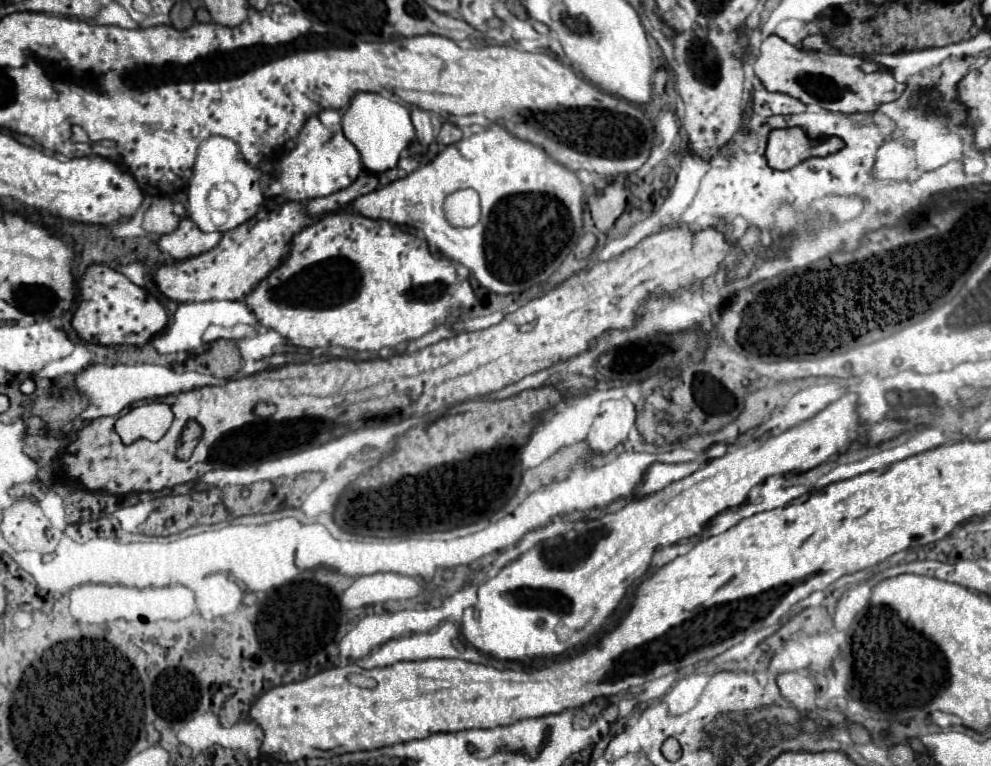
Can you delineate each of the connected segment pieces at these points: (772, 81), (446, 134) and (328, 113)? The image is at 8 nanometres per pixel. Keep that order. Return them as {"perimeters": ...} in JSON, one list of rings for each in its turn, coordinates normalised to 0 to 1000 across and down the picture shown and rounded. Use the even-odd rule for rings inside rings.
{"perimeters":[[[[775,46],[765,64],[755,59],[753,74],[761,77],[761,95],[769,106],[769,111],[775,119],[793,121],[797,127],[807,129],[809,134],[825,134],[829,140],[836,140],[836,145],[844,148],[874,148],[884,145],[888,134],[904,132],[912,116],[910,108],[904,108],[904,103],[894,93],[882,93],[872,95],[866,90],[868,74],[852,72],[846,67],[829,69],[811,64],[805,59],[797,59],[785,46]],[[765,67],[765,72],[761,69]]],[[[448,158],[446,168],[444,168],[442,179],[440,179],[440,184],[446,187],[446,189],[454,189],[454,187],[460,187],[462,181],[466,181],[466,168],[462,163],[454,161],[454,158]]],[[[327,142],[323,150],[315,150],[309,158],[301,176],[299,195],[283,208],[276,228],[264,228],[264,236],[268,239],[268,255],[293,262],[311,262],[351,244],[363,223],[363,202],[345,174],[345,148],[339,142]]]]}

